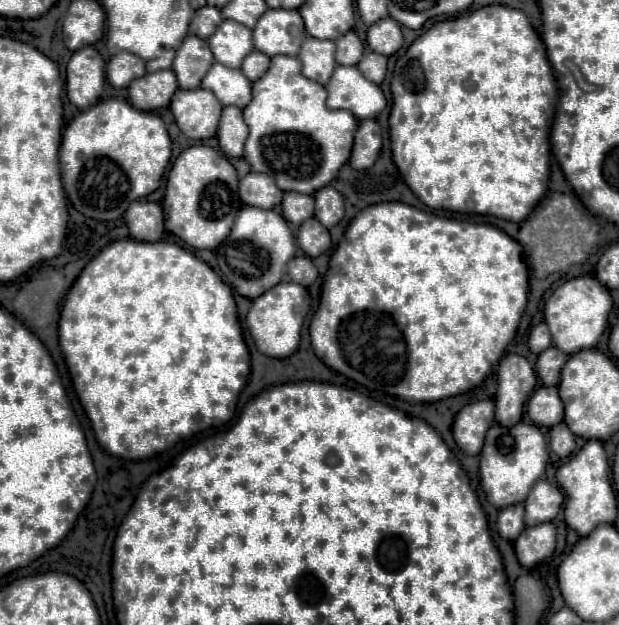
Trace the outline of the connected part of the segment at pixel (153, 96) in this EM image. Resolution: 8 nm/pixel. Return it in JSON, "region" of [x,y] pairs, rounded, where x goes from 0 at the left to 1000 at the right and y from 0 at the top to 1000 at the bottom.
{"region":[[[278,112],[233,118],[229,125],[220,125],[207,141],[210,166],[233,179],[268,173],[284,141],[288,141],[288,131]]]}

